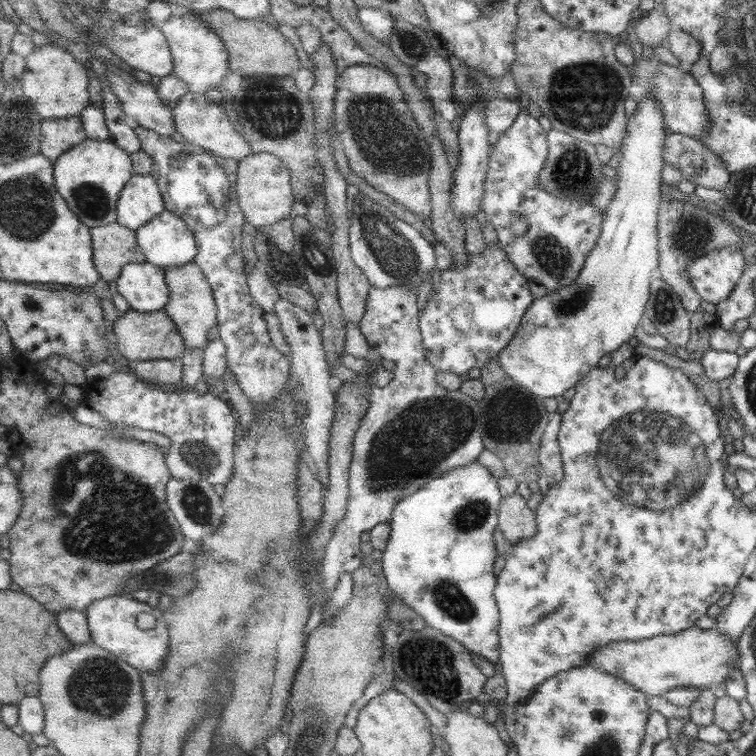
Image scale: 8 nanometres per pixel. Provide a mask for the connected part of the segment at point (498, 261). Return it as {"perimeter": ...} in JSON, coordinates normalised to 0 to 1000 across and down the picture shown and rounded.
{"perimeter":[[[646,323],[643,332],[623,335],[622,351],[614,354],[598,351],[594,356],[581,358],[574,365],[574,380],[557,418],[561,455],[571,481],[581,491],[589,489],[608,496],[622,492],[624,487],[639,489],[653,475],[659,475],[661,466],[676,452],[681,439],[687,438],[698,406],[708,397],[698,373],[698,366],[676,348],[671,333],[667,333],[661,324]]]}

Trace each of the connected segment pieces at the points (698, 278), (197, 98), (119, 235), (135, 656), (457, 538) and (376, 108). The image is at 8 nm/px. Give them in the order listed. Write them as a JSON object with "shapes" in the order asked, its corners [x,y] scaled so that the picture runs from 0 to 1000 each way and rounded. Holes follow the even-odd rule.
{"shapes":[[[[960,324],[907,348],[907,366],[931,399],[960,397],[985,357],[981,329]]],[[[251,120],[238,132],[235,142],[228,146],[231,153],[233,169],[257,193],[267,194],[279,204],[291,205],[299,210],[323,212],[335,202],[335,193],[323,179],[315,175],[298,143],[282,138],[272,124]]],[[[151,295],[120,303],[126,323],[126,345],[131,354],[136,372],[155,372],[163,364],[164,353],[175,348],[192,348],[194,335],[190,333],[185,320],[183,307],[176,302],[169,302],[161,295]]],[[[146,788],[138,794],[122,798],[116,807],[116,817],[122,825],[122,839],[127,841],[127,852],[151,862],[161,873],[167,873],[185,886],[209,886],[220,868],[225,868],[228,857],[226,828],[221,823],[220,811],[212,804],[198,802],[193,796],[169,788]],[[201,811],[208,816],[208,829],[190,833],[183,828],[185,812]]],[[[634,608],[593,623],[558,648],[529,663],[516,690],[520,704],[509,729],[509,758],[515,776],[529,795],[549,806],[566,828],[581,831],[593,841],[618,853],[624,862],[649,877],[663,873],[661,824],[664,811],[656,792],[660,762],[655,747],[660,739],[656,701],[660,701],[661,638],[651,622]]],[[[471,85],[451,101],[443,155],[447,187],[454,193],[467,229],[479,234],[488,245],[512,257],[524,267],[526,276],[542,276],[556,291],[569,295],[574,270],[570,254],[570,231],[575,220],[571,193],[545,151],[542,138],[517,94],[492,85]]]]}

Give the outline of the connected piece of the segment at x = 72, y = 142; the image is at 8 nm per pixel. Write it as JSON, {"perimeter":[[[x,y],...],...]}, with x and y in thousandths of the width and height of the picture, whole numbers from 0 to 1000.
{"perimeter":[[[106,152],[90,157],[61,157],[56,165],[57,202],[71,216],[94,196],[118,184]]]}

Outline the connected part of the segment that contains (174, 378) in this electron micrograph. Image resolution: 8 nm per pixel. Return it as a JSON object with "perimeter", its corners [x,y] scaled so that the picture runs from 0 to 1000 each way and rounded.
{"perimeter":[[[198,476],[184,478],[180,481],[180,495],[189,505],[216,512],[229,512],[243,500],[243,476]]]}

